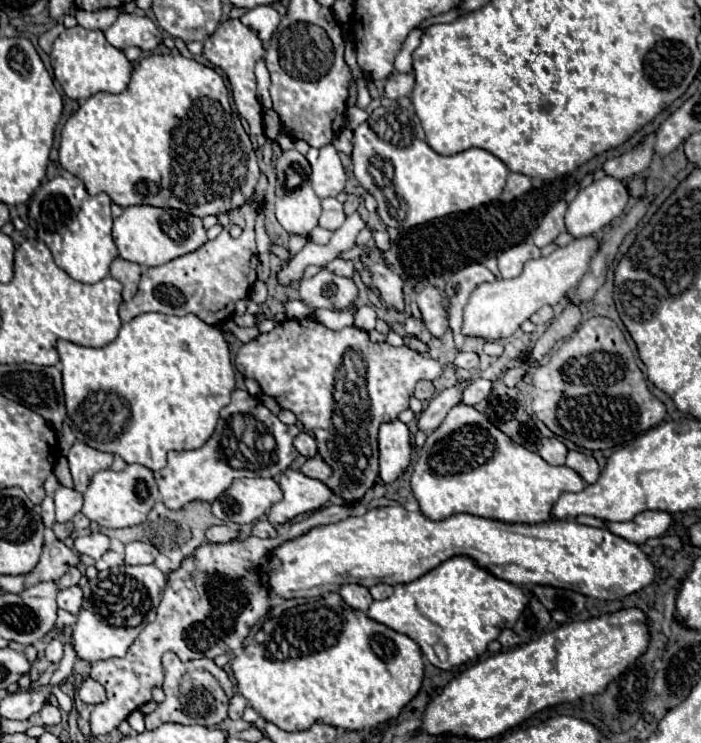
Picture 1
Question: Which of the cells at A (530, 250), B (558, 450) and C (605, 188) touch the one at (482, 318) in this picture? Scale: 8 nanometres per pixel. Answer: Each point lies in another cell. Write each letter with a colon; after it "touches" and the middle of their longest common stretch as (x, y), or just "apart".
A: touches (521, 269)
B: apart
C: touches (586, 236)

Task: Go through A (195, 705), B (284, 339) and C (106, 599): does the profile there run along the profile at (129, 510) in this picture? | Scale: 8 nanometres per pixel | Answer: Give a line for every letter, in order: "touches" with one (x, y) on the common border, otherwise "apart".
A: apart
B: apart
C: apart

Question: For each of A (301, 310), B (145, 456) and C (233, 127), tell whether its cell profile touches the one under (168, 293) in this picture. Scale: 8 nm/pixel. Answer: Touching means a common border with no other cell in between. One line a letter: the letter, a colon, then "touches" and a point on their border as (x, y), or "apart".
A: apart
B: touches (174, 315)
C: touches (255, 192)

